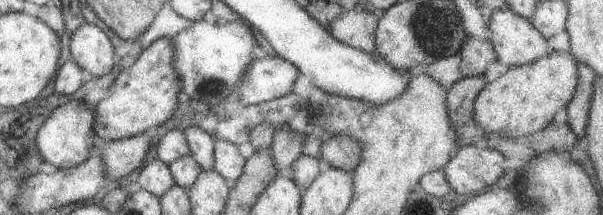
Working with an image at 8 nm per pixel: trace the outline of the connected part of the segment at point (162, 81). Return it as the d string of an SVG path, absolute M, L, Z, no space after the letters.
M169 36L155 38L131 66L117 73L108 86L109 96L93 106L93 134L96 138L107 142L129 138L165 122L175 112L181 82L173 70L173 48L169 40Z

